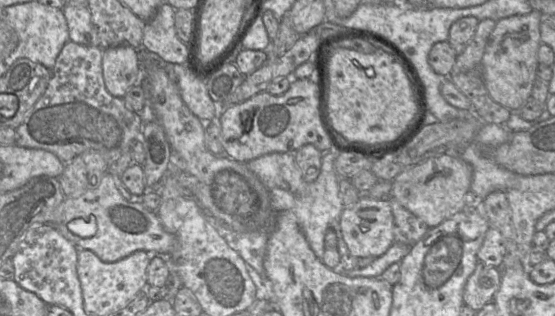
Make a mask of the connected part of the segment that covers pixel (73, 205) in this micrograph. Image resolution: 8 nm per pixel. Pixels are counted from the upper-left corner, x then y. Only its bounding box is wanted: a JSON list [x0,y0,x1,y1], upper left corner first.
[55,173,182,299]

